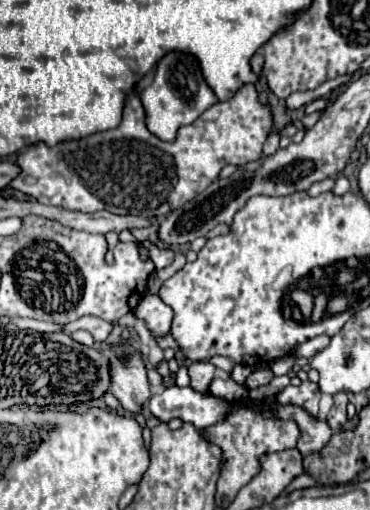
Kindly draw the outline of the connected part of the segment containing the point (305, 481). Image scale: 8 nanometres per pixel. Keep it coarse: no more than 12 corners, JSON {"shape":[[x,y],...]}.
{"shape":[[308,473],[292,479],[286,493],[296,487],[314,487],[316,481]]}

